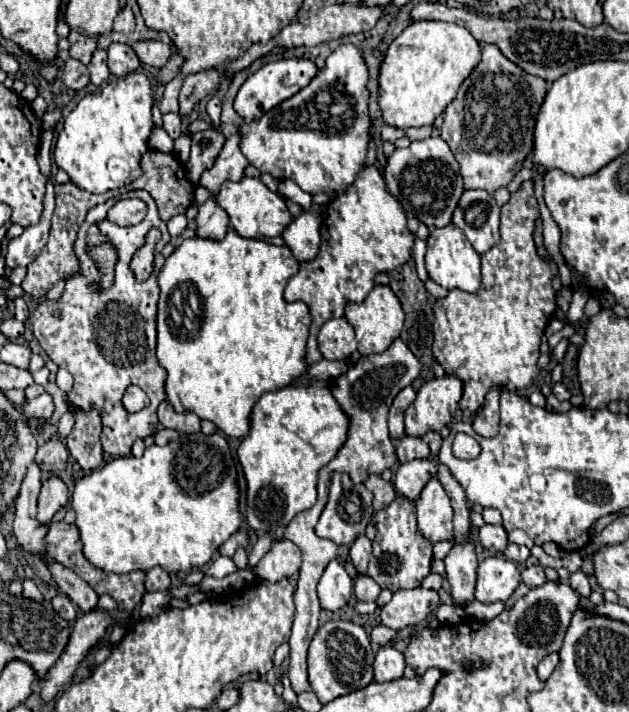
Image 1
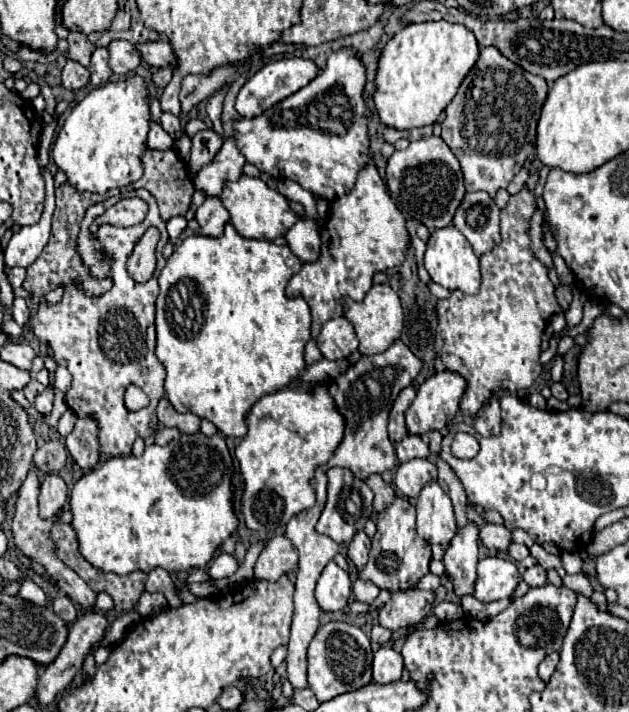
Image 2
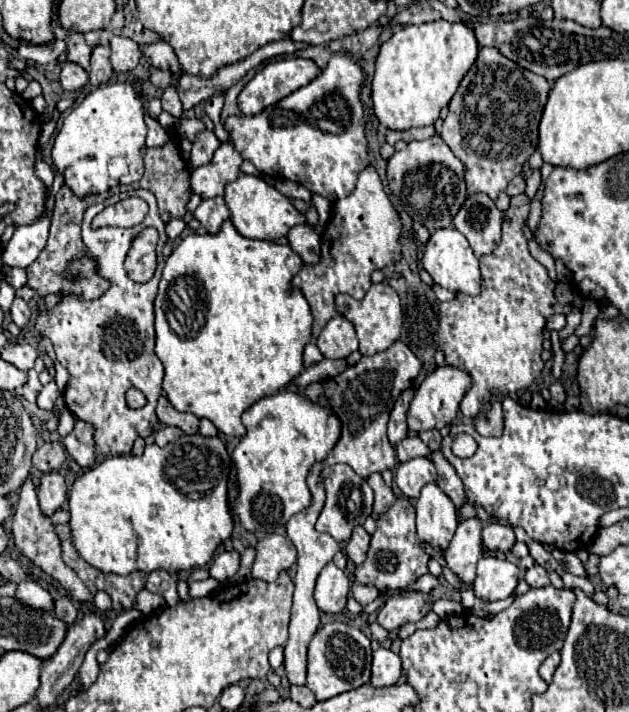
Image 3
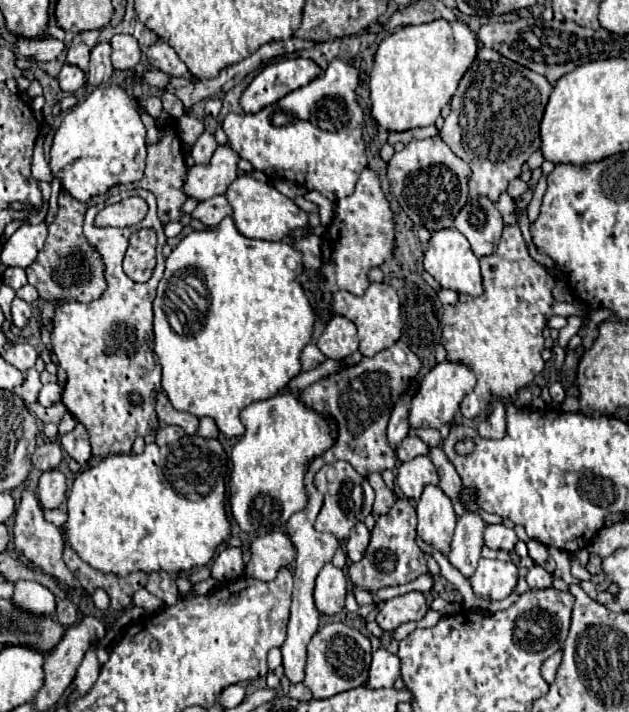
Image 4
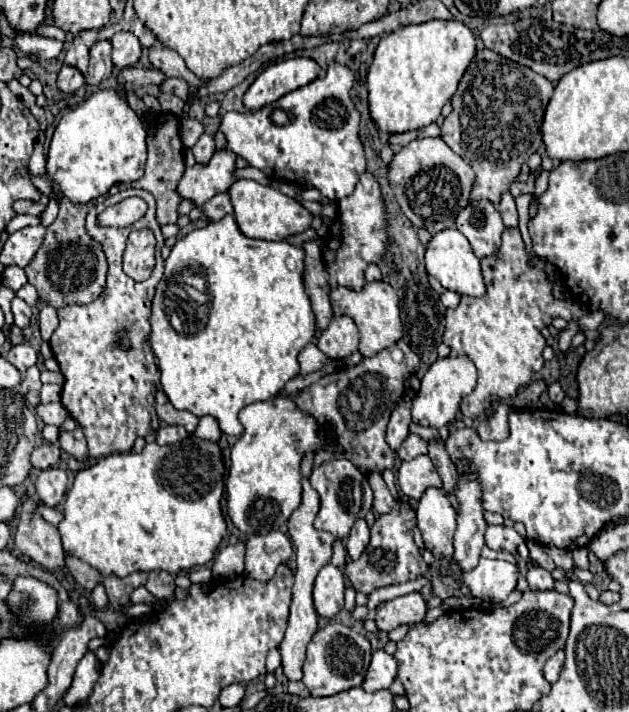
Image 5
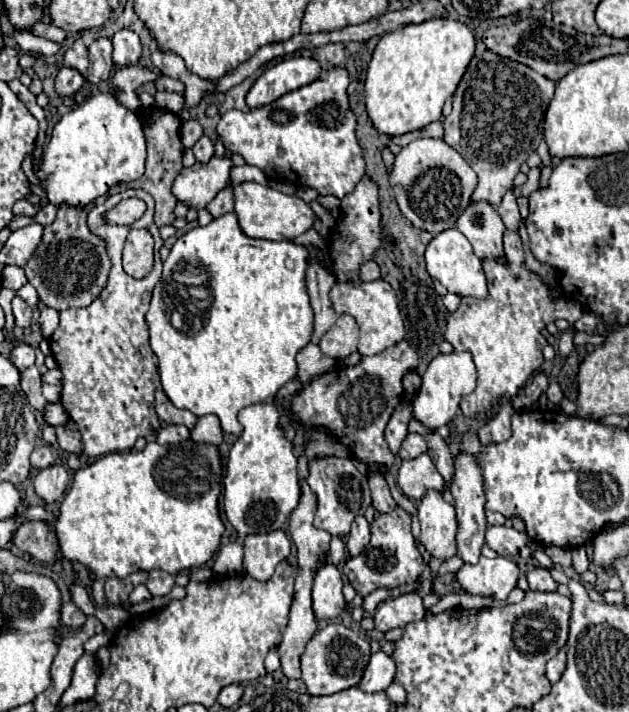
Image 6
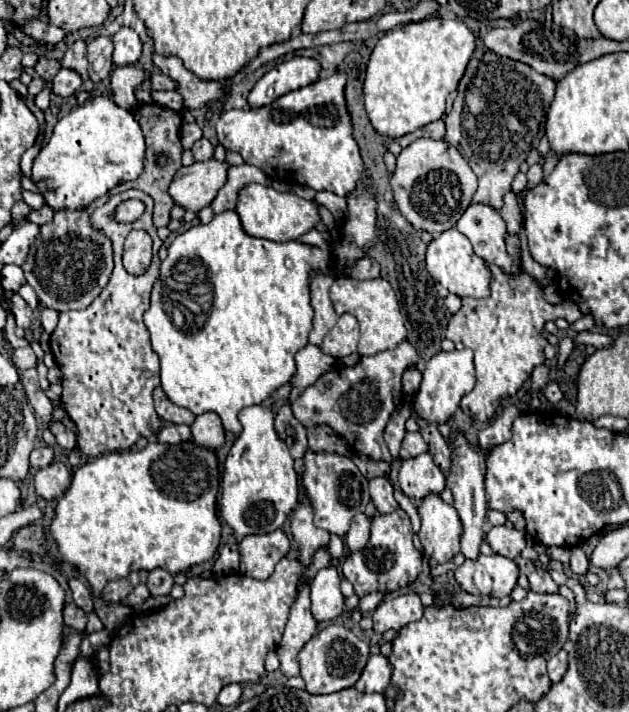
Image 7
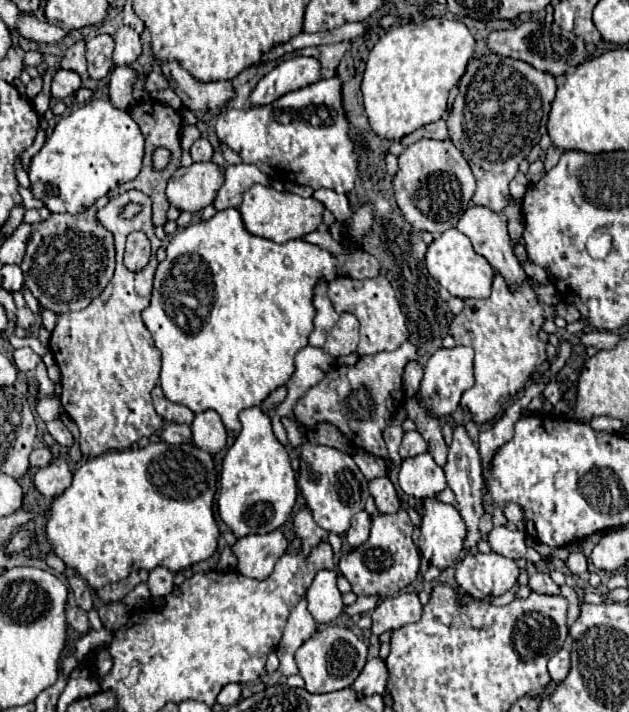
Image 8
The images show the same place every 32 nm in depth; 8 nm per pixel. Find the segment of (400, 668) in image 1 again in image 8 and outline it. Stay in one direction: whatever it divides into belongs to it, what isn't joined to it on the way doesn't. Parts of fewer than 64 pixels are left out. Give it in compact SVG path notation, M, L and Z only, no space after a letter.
M372 658L362 668L360 676L354 680L352 690L358 696L372 696L372 694L384 694L388 680L388 668L382 658Z

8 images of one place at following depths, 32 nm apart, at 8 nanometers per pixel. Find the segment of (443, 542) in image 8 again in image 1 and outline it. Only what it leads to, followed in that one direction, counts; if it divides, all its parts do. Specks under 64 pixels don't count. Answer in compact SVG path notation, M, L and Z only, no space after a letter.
M432 478L416 500L418 532L432 544L454 538L452 504L438 478Z

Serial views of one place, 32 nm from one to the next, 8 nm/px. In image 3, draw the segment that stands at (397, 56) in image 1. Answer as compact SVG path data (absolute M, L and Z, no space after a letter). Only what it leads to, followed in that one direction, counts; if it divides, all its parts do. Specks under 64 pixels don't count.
M436 20L420 26L404 26L380 46L372 78L374 116L388 130L434 124L476 56L478 42L474 30L464 22Z

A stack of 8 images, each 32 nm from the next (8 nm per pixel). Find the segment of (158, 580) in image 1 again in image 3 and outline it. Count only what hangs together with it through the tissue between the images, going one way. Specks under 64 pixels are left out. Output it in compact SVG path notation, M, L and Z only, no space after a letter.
M154 570L148 574L148 582L146 582L146 590L148 592L154 592L154 594L160 594L168 606L176 606L180 602L178 598L178 592L176 592L176 582L174 578L164 572L164 570Z

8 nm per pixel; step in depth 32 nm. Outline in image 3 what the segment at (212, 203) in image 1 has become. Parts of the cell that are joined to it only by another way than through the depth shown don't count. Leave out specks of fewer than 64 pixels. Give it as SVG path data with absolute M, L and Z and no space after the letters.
M216 196L216 198L202 200L202 204L192 212L192 216L196 220L200 220L200 224L206 228L206 232L218 232L220 224L226 218L230 218L230 210L228 210L224 198Z

